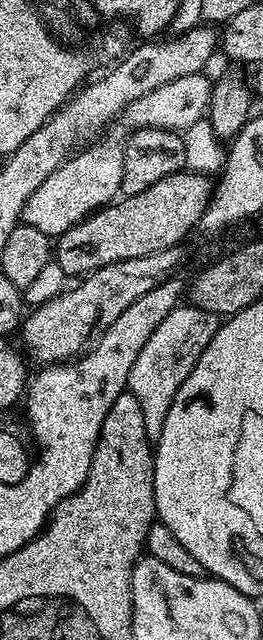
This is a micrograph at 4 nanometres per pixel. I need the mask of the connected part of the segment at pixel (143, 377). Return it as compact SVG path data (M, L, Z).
M179 306L152 330L152 338L144 342L144 350L136 358L132 366L128 390L140 402L140 410L144 412L144 430L146 439L157 441L164 430L164 418L168 418L168 410L172 406L172 398L176 398L176 390L184 386L184 378L192 374L200 354L212 342L218 333L219 317L213 312L205 312L193 306Z

